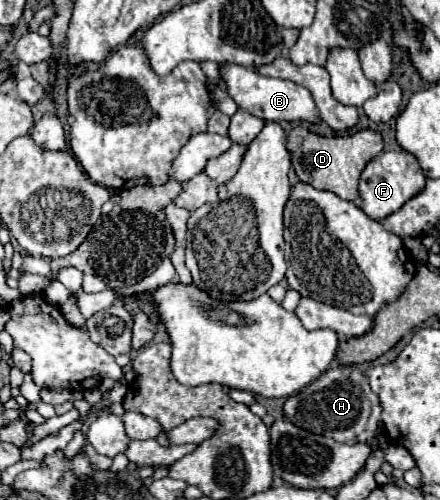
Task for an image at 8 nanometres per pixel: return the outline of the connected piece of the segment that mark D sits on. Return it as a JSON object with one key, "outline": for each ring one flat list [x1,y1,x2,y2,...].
{"outline":[[295,126,287,138,287,148,291,150,293,170,303,184,315,186,317,190,329,190,339,198,353,202,359,198,357,184,363,168,383,152,383,138,373,130,363,130,351,136,323,138,305,130,303,126]]}

